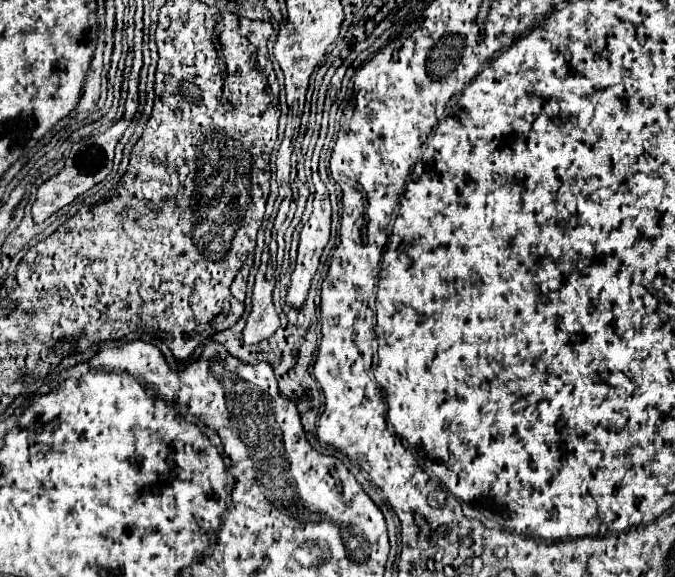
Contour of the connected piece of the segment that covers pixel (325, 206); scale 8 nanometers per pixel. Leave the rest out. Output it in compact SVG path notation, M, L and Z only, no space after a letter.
M314 169L312 171L312 181L314 181L314 187L316 187L316 195L314 195L314 213L310 217L310 221L304 225L302 233L300 233L300 247L298 247L298 261L296 261L296 267L294 267L294 273L292 273L292 281L290 281L290 289L286 293L286 303L300 311L304 307L304 301L308 297L308 291L310 291L310 281L314 277L314 273L318 271L318 265L320 265L320 257L322 257L322 251L324 247L328 245L328 239L330 239L330 199L328 199L328 189L326 185L320 181L320 175L318 171Z

